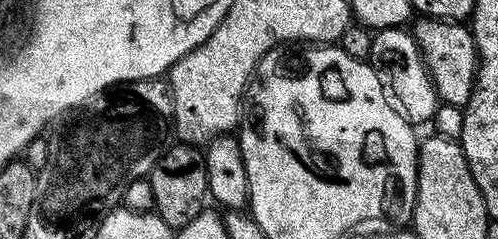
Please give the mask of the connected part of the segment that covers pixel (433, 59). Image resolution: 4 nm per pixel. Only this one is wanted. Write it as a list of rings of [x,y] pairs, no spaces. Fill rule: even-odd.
[[[420,17],[418,21],[413,26],[415,43],[421,52],[423,63],[427,65],[435,90],[439,93],[440,103],[448,106],[466,106],[475,87],[475,74],[479,70],[479,53],[475,47],[475,37],[461,22],[424,17]]]

